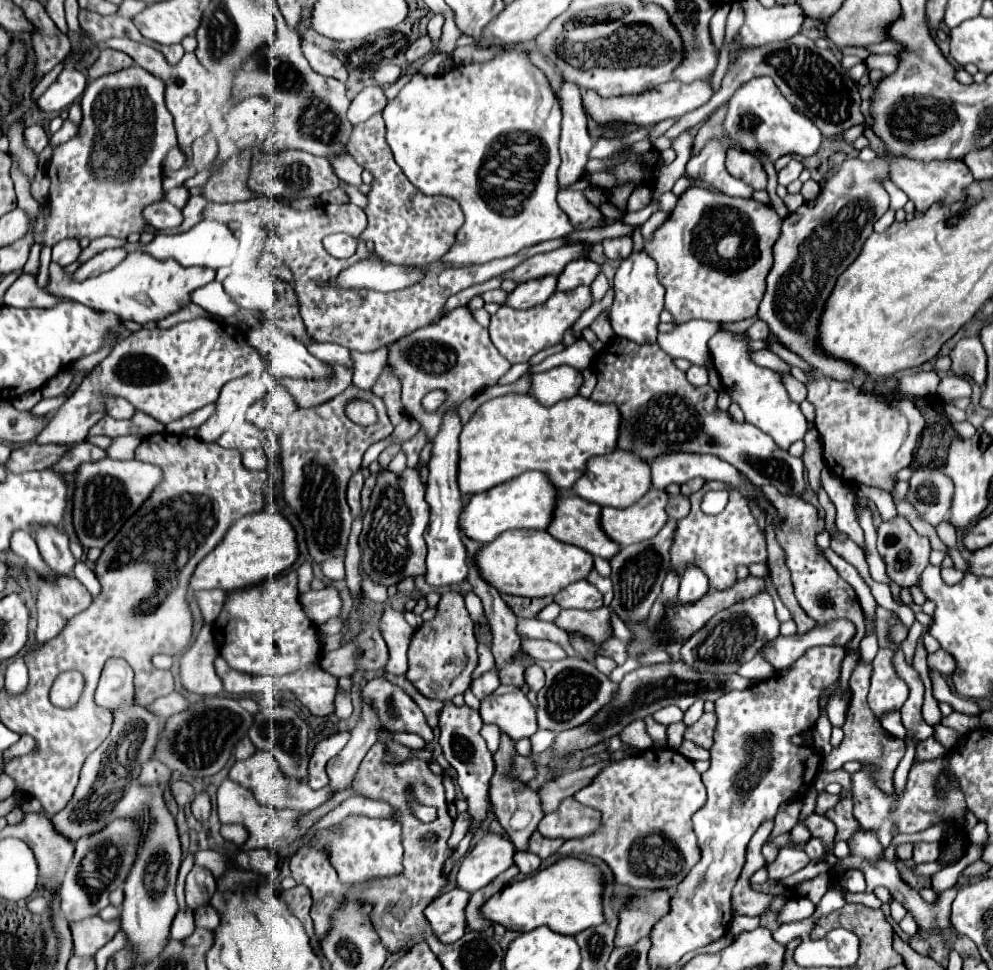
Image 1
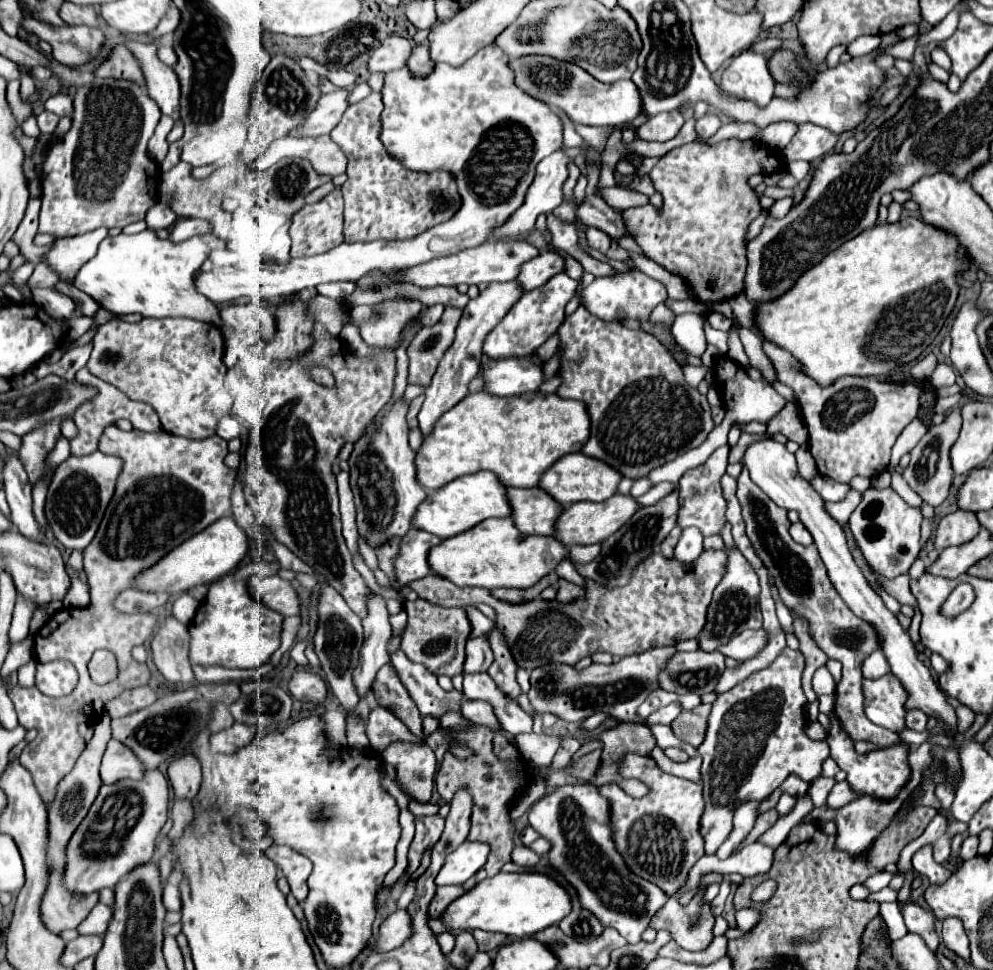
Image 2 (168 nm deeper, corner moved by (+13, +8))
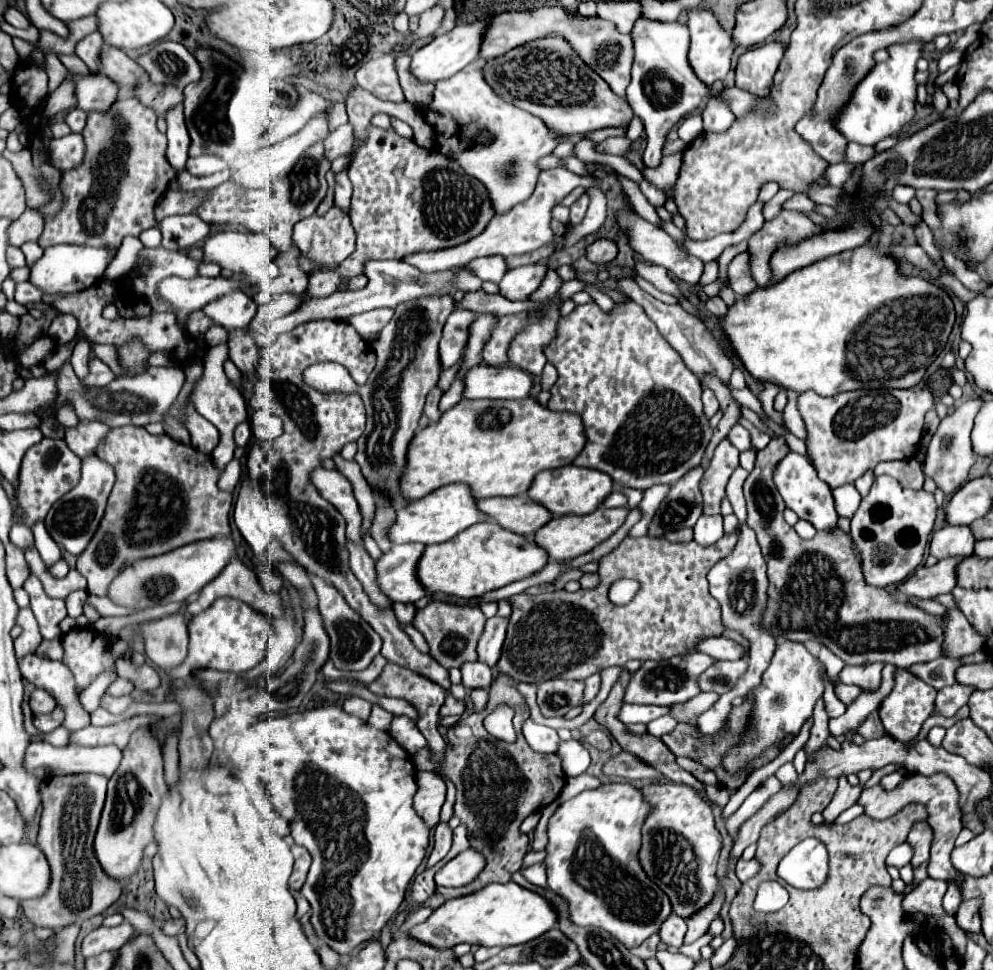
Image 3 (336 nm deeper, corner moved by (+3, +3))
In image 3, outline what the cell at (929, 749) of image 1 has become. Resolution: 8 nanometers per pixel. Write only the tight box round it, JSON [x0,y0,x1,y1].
[933,684,973,718]

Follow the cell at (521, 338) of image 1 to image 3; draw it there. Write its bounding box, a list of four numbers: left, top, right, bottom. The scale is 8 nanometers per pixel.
[507,270,563,376]

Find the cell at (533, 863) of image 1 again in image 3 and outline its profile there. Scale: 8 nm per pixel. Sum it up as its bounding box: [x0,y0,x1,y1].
[523,864,547,888]

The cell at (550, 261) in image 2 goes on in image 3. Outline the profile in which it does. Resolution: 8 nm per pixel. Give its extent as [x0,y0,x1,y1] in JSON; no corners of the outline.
[499,262,549,300]

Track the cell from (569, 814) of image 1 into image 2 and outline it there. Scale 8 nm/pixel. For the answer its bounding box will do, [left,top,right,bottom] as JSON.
[529,783,669,943]

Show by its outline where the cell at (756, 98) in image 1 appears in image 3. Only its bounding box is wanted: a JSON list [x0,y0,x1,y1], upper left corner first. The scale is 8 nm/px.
[735,42,783,96]

